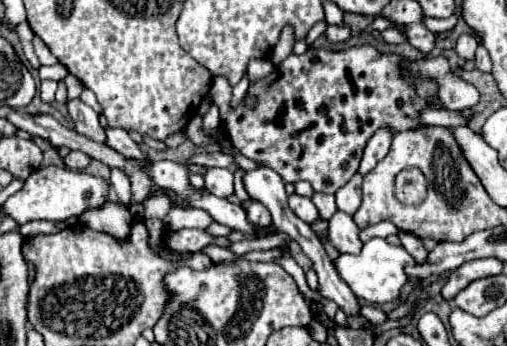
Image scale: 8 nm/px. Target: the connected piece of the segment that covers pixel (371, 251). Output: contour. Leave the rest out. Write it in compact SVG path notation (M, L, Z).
M373 237L371 241L363 243L361 253L357 255L341 253L335 259L335 269L339 277L349 285L349 289L357 295L357 299L363 299L365 303L373 303L373 305L381 305L399 297L401 287L409 279L403 271L405 265L415 265L415 259L403 247L393 247L381 237Z

